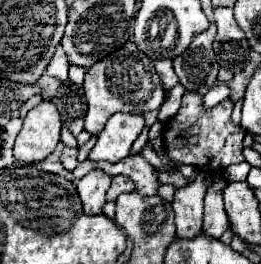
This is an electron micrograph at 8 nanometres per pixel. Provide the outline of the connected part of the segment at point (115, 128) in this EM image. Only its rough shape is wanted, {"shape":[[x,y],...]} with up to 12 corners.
{"shape":[[114,114],[90,160],[118,162],[144,130],[144,116]]}

